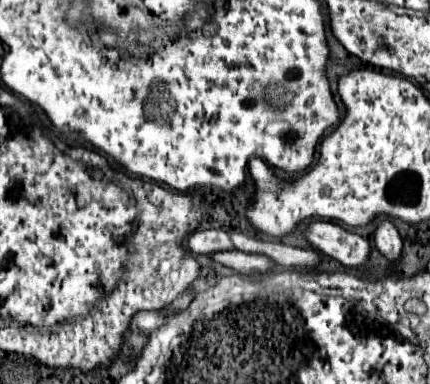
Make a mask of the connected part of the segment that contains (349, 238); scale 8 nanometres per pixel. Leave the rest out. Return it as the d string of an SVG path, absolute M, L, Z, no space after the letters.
M329 220L309 222L305 228L305 240L317 252L335 258L347 268L361 268L369 258L369 242L365 238Z

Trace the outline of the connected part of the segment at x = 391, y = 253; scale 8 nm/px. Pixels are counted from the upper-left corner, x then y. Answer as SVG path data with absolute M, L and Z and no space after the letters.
M385 218L377 224L373 238L375 238L375 246L379 248L379 252L385 254L389 260L397 260L401 256L403 244L401 244L401 238L399 238L395 224L389 218Z

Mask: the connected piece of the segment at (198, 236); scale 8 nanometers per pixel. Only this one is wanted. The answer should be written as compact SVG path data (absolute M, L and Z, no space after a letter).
M209 228L209 230L191 232L191 236L187 238L187 248L193 254L211 254L211 252L219 252L219 250L231 250L233 244L231 244L227 232Z

